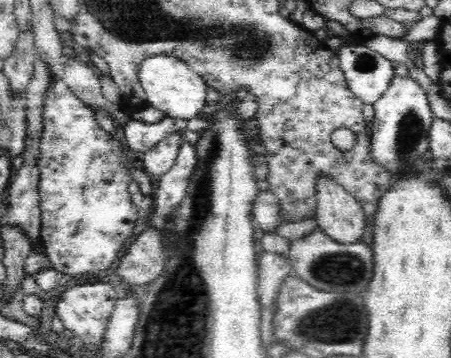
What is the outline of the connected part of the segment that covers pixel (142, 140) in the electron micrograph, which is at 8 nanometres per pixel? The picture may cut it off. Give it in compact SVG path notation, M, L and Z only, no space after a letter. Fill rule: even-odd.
M166 116L156 123L145 123L130 119L124 126L127 147L131 151L149 151L163 138L172 133L181 133L188 129L187 120L176 120Z

